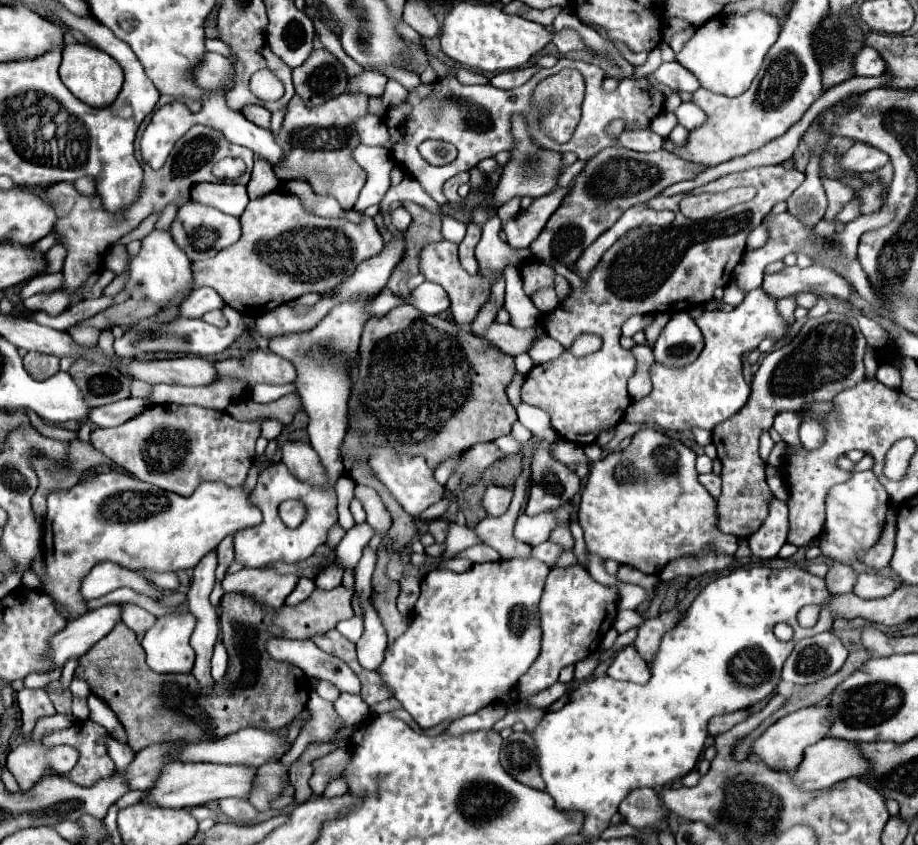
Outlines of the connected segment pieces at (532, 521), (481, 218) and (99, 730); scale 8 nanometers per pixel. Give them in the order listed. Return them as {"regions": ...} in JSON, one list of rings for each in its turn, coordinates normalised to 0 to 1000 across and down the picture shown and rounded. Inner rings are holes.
{"regions":[[[[620,592],[615,599],[607,601],[607,604],[598,604],[598,606],[589,606],[585,611],[574,611],[572,606],[565,608],[559,634],[565,641],[578,644],[578,646],[587,646],[592,641],[598,639],[600,630],[607,622],[620,622],[624,611],[624,594]]],[[[561,137],[559,142],[559,161],[561,161],[561,168],[563,168],[563,175],[557,178],[559,187],[552,196],[548,196],[548,208],[539,222],[539,244],[533,246],[533,249],[524,249],[520,246],[515,251],[515,263],[517,265],[526,265],[531,258],[535,258],[539,253],[539,246],[544,241],[550,241],[554,239],[557,234],[561,234],[563,230],[565,232],[581,232],[581,234],[587,234],[587,232],[594,232],[600,227],[600,222],[605,220],[607,215],[607,208],[609,208],[609,201],[613,199],[611,194],[611,182],[602,182],[598,178],[592,178],[587,173],[581,170],[581,166],[576,163],[576,156],[574,156],[574,144],[572,140],[568,137]]],[[[84,852],[80,859],[71,864],[56,866],[47,873],[50,884],[62,880],[75,880],[86,888],[86,902],[73,918],[77,925],[86,930],[101,930],[101,925],[108,925],[110,921],[117,921],[119,916],[125,916],[125,904],[117,890],[117,873],[119,866],[101,854],[101,852]]]]}

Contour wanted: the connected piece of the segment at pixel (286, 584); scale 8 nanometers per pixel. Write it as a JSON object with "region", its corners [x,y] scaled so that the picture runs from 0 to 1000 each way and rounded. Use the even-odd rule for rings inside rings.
{"region":[[[265,672],[258,679],[245,682],[243,698],[271,705],[289,720],[304,722],[310,717],[310,708],[317,703],[324,686],[324,682],[306,682],[297,675]]]}

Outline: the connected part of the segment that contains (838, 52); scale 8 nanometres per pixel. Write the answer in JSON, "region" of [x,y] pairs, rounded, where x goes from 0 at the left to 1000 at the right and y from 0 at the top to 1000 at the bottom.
{"region":[[[903,17],[899,26],[894,26],[888,36],[886,54],[894,78],[897,107],[931,90],[929,69],[934,66],[934,59],[942,54],[942,40],[947,40],[944,33],[920,33],[916,19]]]}

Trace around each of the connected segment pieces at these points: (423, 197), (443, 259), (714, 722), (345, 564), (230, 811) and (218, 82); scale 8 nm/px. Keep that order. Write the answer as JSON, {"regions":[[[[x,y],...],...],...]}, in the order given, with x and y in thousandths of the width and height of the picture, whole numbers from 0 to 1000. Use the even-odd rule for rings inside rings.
{"regions":[[[[441,208],[439,215],[437,215],[435,220],[426,220],[426,222],[424,222],[419,237],[416,237],[413,243],[413,251],[415,253],[420,251],[426,239],[430,239],[430,237],[437,237],[437,239],[441,239],[441,237],[454,239],[454,241],[461,244],[463,249],[467,249],[467,251],[472,251],[472,253],[479,256],[480,263],[500,263],[490,258],[489,254],[480,253],[480,244],[478,244],[476,239],[472,239],[472,234],[465,232],[465,227],[459,222],[459,218],[456,218],[450,208]]],[[[474,286],[474,289],[465,289],[459,298],[459,324],[474,336],[480,336],[485,341],[485,346],[491,353],[491,369],[493,369],[493,379],[498,383],[513,383],[522,367],[533,357],[535,353],[535,334],[531,329],[526,329],[524,324],[509,324],[509,320],[502,315],[500,310],[500,301],[498,301],[498,289],[496,286]]],[[[803,840],[803,843],[796,843],[796,845],[788,845],[788,847],[779,847],[772,852],[770,857],[770,864],[775,871],[781,871],[781,869],[788,869],[792,864],[796,864],[801,857],[809,854],[812,850],[816,850],[818,843],[816,840]]],[[[400,618],[389,620],[387,625],[378,627],[376,634],[371,637],[371,641],[365,649],[367,667],[376,675],[385,675],[395,658],[395,649],[402,644],[407,631],[408,628],[403,626]]],[[[243,944],[236,947],[239,956],[254,970],[254,973],[263,973],[269,975],[280,966],[280,959],[269,949],[269,947],[260,947],[260,944]]],[[[225,62],[223,69],[210,80],[210,97],[223,107],[249,107],[254,78],[249,69]]]]}

